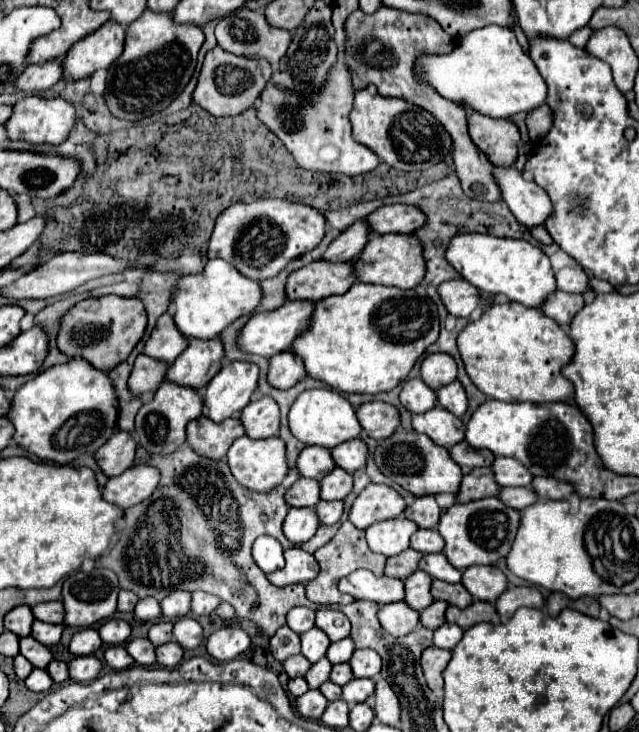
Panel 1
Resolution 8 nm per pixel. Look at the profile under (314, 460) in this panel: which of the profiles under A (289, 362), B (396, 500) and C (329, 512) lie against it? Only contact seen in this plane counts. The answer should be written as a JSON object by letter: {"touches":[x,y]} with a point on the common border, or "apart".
{"A":"apart","B":"apart","C":"apart"}

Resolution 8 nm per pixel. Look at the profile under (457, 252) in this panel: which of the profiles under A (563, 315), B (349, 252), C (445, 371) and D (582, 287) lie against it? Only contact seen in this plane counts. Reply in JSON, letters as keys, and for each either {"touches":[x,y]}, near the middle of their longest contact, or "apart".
{"A":{"touches":[547,297]},"B":"apart","C":"apart","D":{"touches":[555,281]}}

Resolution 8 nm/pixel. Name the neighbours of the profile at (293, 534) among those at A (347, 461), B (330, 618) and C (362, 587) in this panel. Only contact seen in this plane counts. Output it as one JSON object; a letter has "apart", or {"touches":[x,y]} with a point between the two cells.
{"A":"apart","B":"apart","C":"apart"}

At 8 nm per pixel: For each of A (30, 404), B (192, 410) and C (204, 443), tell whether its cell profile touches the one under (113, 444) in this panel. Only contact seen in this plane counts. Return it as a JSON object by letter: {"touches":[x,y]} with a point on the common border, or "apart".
{"A":{"touches":[105,441]},"B":{"touches":[134,439]},"C":"apart"}

